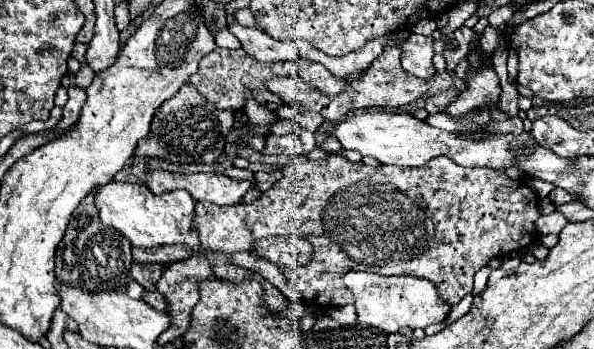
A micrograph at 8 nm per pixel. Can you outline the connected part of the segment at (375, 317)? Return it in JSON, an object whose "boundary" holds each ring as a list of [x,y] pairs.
{"boundary":[[[347,272],[343,282],[355,294],[359,322],[375,326],[383,332],[399,332],[401,328],[427,328],[429,324],[445,322],[451,306],[437,294],[433,282],[415,276],[381,276],[371,272]]]}

